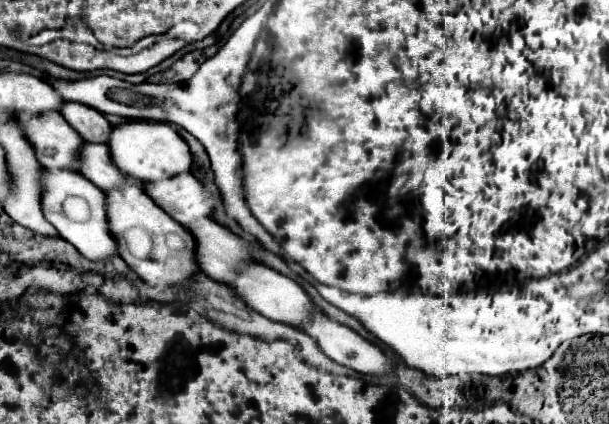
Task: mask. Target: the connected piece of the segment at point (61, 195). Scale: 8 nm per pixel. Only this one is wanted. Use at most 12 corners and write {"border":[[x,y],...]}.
{"border":[[43,169],[43,215],[87,259],[117,255],[103,191]]}

